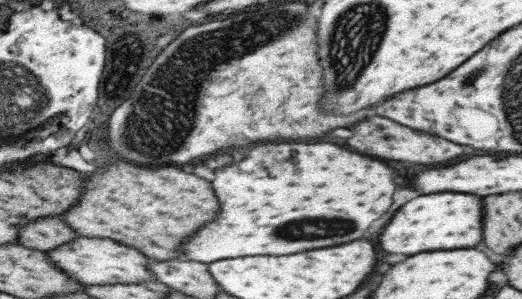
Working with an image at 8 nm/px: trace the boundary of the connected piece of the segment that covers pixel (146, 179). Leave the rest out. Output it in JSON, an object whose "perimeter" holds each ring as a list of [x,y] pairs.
{"perimeter":[[[107,163],[105,173],[87,177],[81,201],[59,215],[75,233],[80,237],[110,239],[121,245],[133,248],[145,257],[165,261],[166,259],[179,258],[181,245],[185,239],[203,227],[213,215],[219,211],[217,199],[209,181],[199,179],[191,173],[183,173],[175,167],[165,169],[141,169],[129,163]]]}

